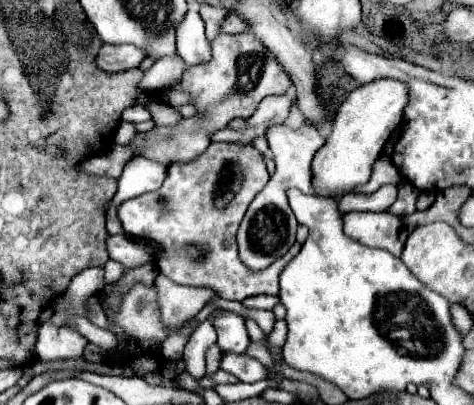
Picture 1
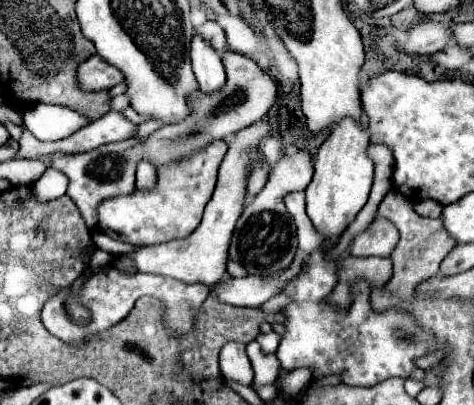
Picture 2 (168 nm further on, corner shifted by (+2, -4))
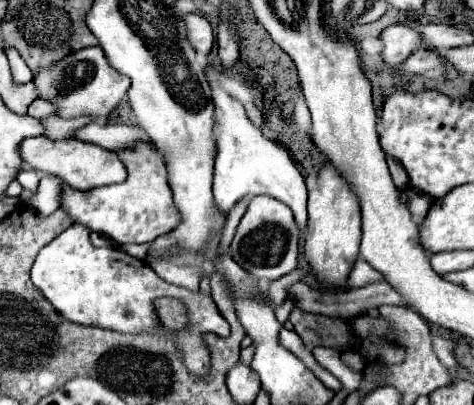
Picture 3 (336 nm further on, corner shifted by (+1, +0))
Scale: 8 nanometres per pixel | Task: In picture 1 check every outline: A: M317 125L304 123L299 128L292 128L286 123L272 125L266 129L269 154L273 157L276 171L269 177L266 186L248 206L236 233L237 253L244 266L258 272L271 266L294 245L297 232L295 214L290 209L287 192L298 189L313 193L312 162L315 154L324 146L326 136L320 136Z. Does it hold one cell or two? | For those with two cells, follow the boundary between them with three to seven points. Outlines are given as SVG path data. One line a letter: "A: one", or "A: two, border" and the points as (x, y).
A: one

